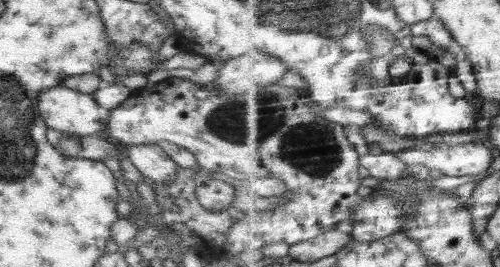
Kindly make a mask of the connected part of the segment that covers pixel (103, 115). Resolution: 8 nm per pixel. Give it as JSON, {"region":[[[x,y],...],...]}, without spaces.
{"region":[[[64,86],[45,89],[37,97],[37,108],[39,108],[39,114],[48,128],[79,137],[104,137],[102,132],[105,129],[105,121],[109,117],[109,110],[101,107],[93,96],[79,93]]]}

